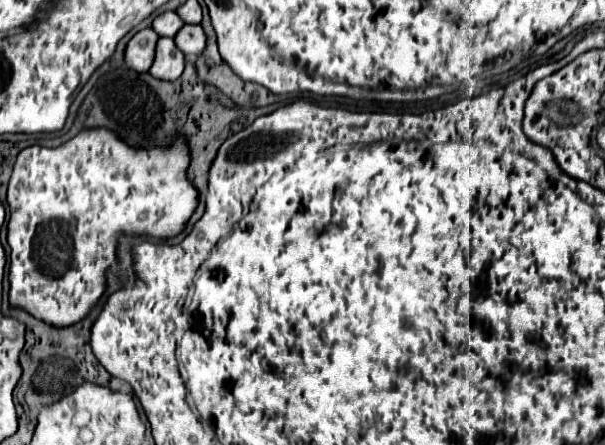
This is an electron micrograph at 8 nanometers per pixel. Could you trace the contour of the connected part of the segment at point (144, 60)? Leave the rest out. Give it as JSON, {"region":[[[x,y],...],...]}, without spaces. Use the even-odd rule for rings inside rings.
{"region":[[[145,28],[137,32],[125,50],[125,64],[135,72],[149,72],[151,62],[155,60],[155,48],[157,48],[159,34],[153,28]]]}

